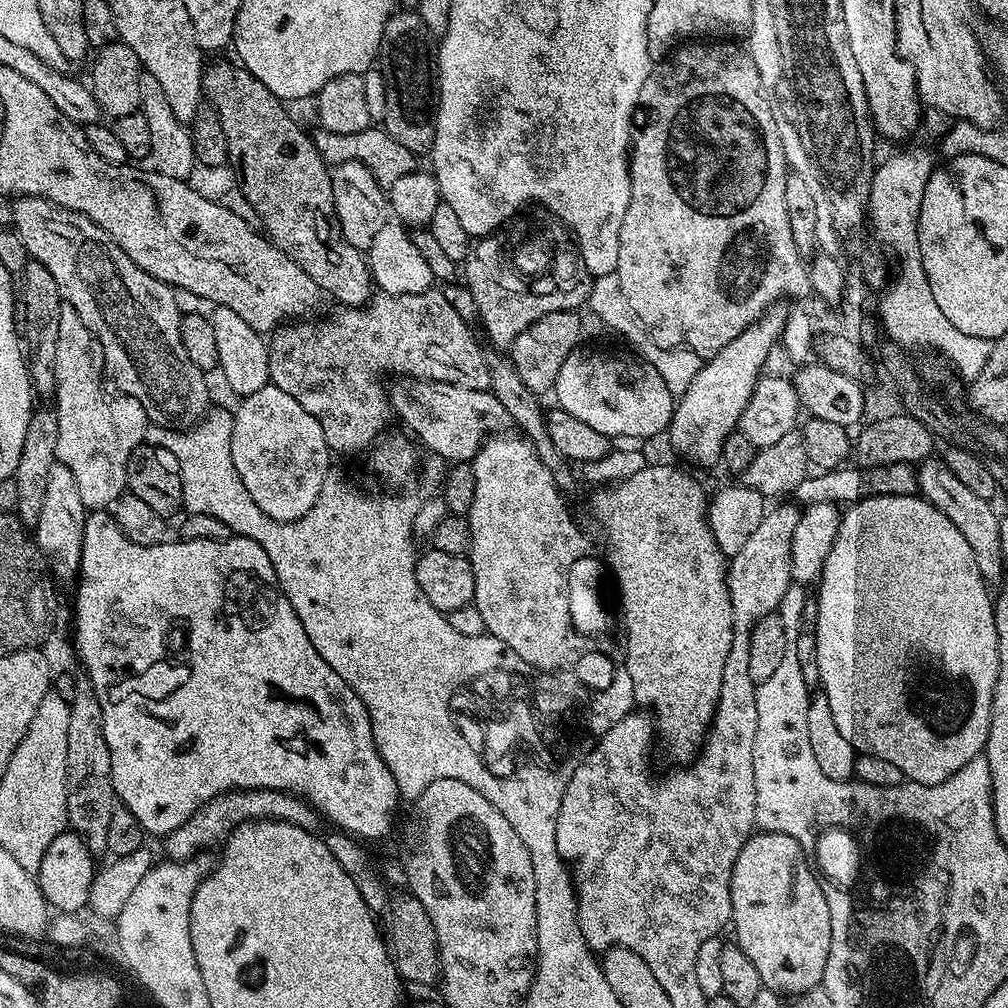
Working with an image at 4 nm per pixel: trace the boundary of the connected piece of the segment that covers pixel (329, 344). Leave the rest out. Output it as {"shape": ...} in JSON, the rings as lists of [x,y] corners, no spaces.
{"shape":[[[429,290],[419,292],[418,294],[398,294],[397,296],[376,294],[362,308],[346,308],[340,306],[335,310],[337,312],[333,316],[326,317],[325,320],[304,318],[299,322],[285,322],[281,324],[279,328],[271,333],[270,343],[268,344],[269,381],[278,385],[282,390],[286,390],[286,394],[290,394],[290,398],[294,398],[294,402],[298,402],[309,414],[314,414],[314,418],[318,418],[318,426],[322,426],[322,434],[326,434],[326,442],[333,453],[360,451],[363,453],[365,450],[371,449],[372,445],[389,431],[388,419],[393,419],[394,413],[392,405],[388,402],[388,393],[385,385],[380,385],[380,372],[400,372],[396,374],[404,378],[437,380],[438,382],[446,382],[454,386],[466,386],[470,390],[485,390],[488,388],[488,361],[486,359],[486,352],[480,349],[479,342],[472,337],[472,332],[468,329],[471,328],[469,321],[463,320],[458,314],[458,310],[454,310],[454,306],[450,306],[450,302],[442,299],[439,291]]]}

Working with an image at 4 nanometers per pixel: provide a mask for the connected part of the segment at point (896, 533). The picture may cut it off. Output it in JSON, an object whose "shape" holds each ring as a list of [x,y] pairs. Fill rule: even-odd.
{"shape":[[[920,494],[915,496],[871,496],[851,505],[841,515],[838,534],[834,546],[824,560],[818,581],[820,593],[815,593],[818,606],[817,644],[818,670],[822,692],[829,699],[830,712],[834,716],[839,733],[850,742],[857,753],[866,756],[886,758],[894,762],[898,770],[913,784],[941,784],[946,782],[966,762],[970,762],[984,751],[990,730],[990,714],[994,686],[998,678],[998,630],[996,629],[996,609],[993,597],[988,596],[989,585],[974,562],[974,554],[966,538],[962,538],[958,526],[942,514],[929,500]]]}

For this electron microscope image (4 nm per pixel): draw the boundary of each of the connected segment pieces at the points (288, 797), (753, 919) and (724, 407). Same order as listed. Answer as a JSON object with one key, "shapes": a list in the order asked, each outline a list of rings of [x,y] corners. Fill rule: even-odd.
{"shapes":[[[[249,788],[235,792],[223,792],[221,796],[215,796],[210,802],[203,804],[198,811],[178,830],[174,830],[168,836],[163,837],[164,856],[169,860],[191,860],[199,852],[215,849],[221,842],[228,839],[228,835],[235,832],[241,824],[251,824],[257,820],[277,820],[278,822],[290,822],[290,826],[298,826],[307,832],[319,833],[321,831],[322,817],[319,812],[313,810],[307,800],[293,796],[291,792],[275,792],[265,788]]],[[[757,831],[749,836],[732,867],[730,898],[732,899],[730,924],[733,929],[736,927],[734,943],[744,951],[746,958],[750,958],[750,962],[754,962],[754,966],[758,970],[758,978],[763,987],[769,988],[772,992],[778,992],[785,998],[795,998],[812,987],[818,987],[822,984],[824,971],[826,970],[826,958],[830,954],[830,906],[826,906],[826,894],[822,894],[822,886],[818,886],[816,873],[812,871],[812,865],[808,863],[806,854],[797,840],[790,838],[790,834],[782,834],[781,832]]],[[[777,302],[766,309],[734,342],[722,346],[718,354],[707,357],[701,363],[694,382],[684,392],[679,393],[672,410],[672,421],[668,423],[666,437],[672,448],[684,460],[701,464],[708,468],[720,464],[722,446],[726,438],[740,427],[742,410],[750,402],[750,394],[765,371],[764,363],[772,352],[772,347],[781,343],[789,309]]]]}

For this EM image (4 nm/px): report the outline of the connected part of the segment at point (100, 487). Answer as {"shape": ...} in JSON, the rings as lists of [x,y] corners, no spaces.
{"shape":[[[61,303],[58,314],[58,350],[54,354],[54,374],[56,375],[54,407],[58,418],[56,459],[66,466],[66,470],[70,470],[70,474],[74,474],[74,482],[78,482],[78,494],[85,509],[107,509],[126,491],[130,454],[138,445],[145,443],[144,432],[150,423],[148,409],[133,396],[123,394],[108,396],[107,390],[104,389],[104,380],[106,384],[104,347],[96,341],[94,334],[90,334],[82,318],[78,318],[74,306],[66,303]]]}

